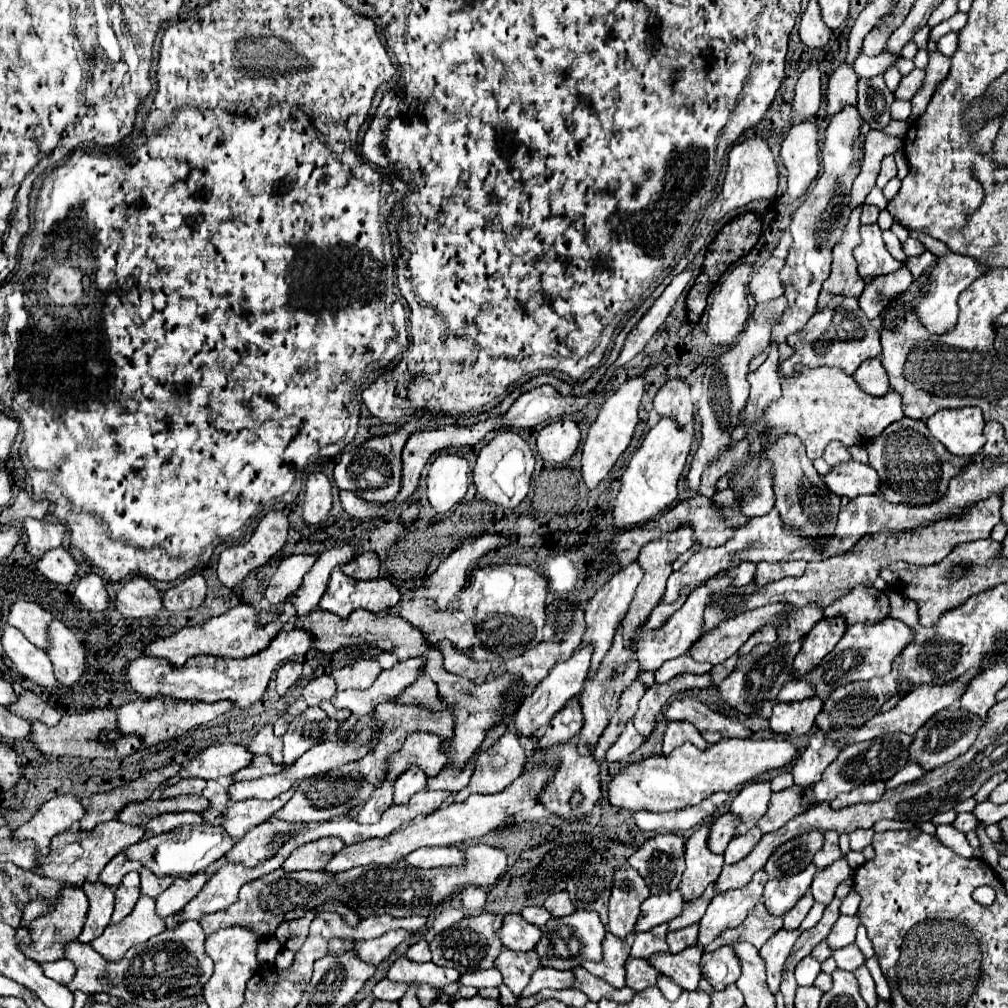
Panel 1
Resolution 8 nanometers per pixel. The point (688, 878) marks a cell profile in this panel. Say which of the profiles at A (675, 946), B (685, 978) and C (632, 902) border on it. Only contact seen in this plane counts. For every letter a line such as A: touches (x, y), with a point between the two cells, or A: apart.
A: apart
B: apart
C: apart

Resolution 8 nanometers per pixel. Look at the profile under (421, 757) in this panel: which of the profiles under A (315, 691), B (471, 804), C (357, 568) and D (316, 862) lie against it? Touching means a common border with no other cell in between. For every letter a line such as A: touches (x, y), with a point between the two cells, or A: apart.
A: apart
B: apart
C: apart
D: apart

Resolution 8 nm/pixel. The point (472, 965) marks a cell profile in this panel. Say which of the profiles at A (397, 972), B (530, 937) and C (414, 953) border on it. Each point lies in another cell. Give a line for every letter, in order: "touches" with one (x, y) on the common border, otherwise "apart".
A: touches (447, 967)
B: touches (498, 934)
C: touches (430, 951)

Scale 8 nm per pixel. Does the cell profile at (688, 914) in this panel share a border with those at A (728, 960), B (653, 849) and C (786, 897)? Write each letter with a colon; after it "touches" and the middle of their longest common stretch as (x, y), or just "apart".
A: apart
B: apart
C: apart

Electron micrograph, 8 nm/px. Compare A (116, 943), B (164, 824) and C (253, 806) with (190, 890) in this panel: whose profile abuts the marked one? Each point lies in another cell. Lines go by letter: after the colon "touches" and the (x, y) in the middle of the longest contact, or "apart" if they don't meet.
A: touches (156, 911)
B: apart
C: apart

